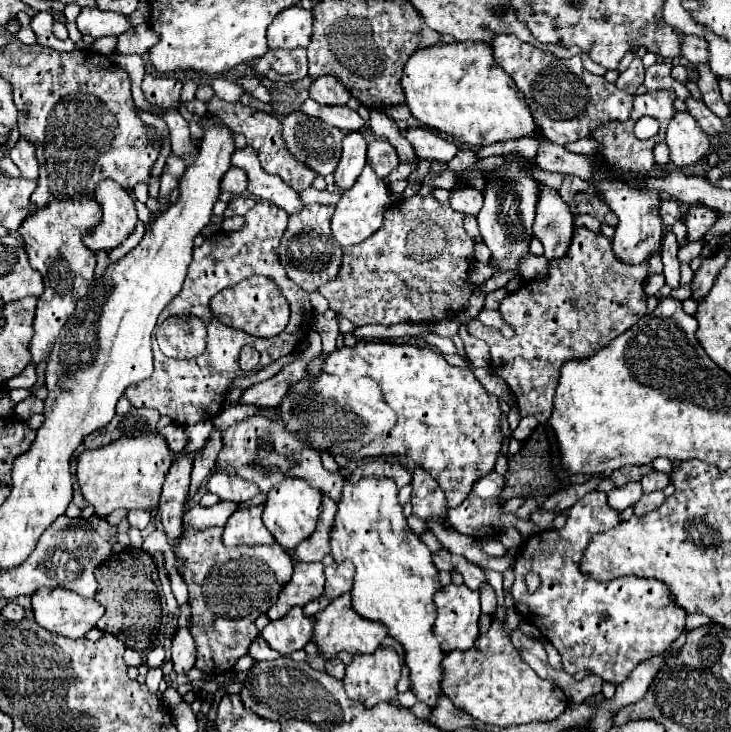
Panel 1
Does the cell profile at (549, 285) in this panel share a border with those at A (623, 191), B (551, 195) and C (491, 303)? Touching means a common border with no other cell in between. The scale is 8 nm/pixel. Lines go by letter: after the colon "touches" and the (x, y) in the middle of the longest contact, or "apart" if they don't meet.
A: touches (623, 262)
B: touches (567, 250)
C: touches (501, 301)

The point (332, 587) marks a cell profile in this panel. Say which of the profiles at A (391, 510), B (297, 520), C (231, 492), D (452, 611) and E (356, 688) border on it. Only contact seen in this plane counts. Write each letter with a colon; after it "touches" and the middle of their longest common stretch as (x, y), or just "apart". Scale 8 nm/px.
A: touches (353, 567)
B: apart
C: apart
D: apart
E: apart

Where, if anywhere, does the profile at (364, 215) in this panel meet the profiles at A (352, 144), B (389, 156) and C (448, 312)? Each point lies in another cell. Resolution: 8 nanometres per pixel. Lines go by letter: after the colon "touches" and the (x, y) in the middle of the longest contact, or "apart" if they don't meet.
A: touches (356, 179)
B: touches (374, 172)
C: touches (374, 231)

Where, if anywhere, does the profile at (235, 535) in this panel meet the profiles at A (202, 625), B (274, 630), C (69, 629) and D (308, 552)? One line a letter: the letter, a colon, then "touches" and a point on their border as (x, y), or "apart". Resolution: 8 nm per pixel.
A: touches (241, 544)
B: apart
C: apart
D: apart

